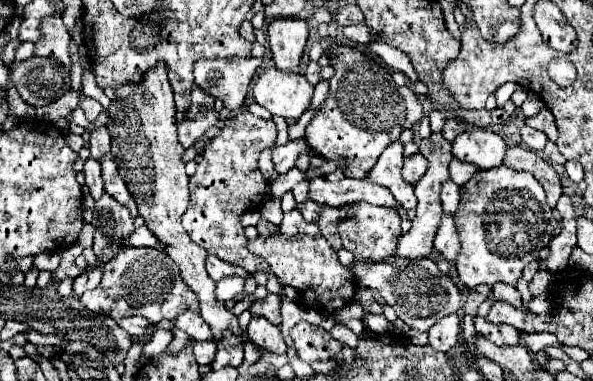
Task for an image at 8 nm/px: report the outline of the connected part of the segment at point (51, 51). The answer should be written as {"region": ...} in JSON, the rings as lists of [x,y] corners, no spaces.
{"region":[[[45,18],[41,22],[41,32],[43,32],[41,40],[35,42],[35,54],[59,60],[59,64],[63,64],[67,72],[71,72],[73,70],[73,60],[69,54],[71,36],[61,18]]]}

